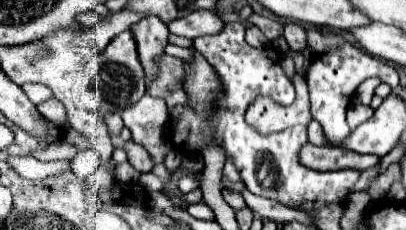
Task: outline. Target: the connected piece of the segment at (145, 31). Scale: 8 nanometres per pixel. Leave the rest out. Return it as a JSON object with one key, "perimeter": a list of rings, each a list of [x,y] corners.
{"perimeter":[[[156,16],[142,18],[140,22],[130,26],[130,32],[138,46],[138,56],[146,72],[146,80],[150,82],[156,74],[156,58],[164,52],[164,46],[168,44],[168,26],[158,20]]]}

